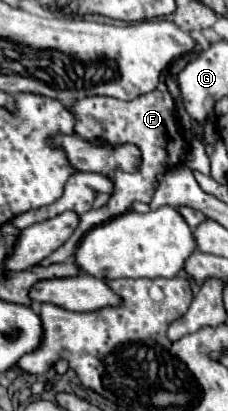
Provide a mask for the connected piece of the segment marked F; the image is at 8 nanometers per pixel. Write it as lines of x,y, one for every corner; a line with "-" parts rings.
155,90
155,92
139,96
139,100
131,100
131,102
115,100
111,96
89,96
89,98
77,100
69,108
75,116
75,134
79,138
83,138
85,142
111,144
111,146
135,144
135,146
139,146
139,150
143,154
143,164
141,164
141,172
137,172
137,174
125,174
119,168
115,168
113,174
109,176
113,182
113,196
109,198
109,202
99,210
89,210
89,212
81,214
79,224
77,224
75,232
71,234
71,238
63,246
59,246
51,256
47,256
41,264
71,260
71,256
73,256
79,240
85,236
85,232
127,212
135,200
149,204
155,194
155,188
159,184
159,176
165,174
169,168
183,164
185,156
187,156
187,140
179,130
181,124
177,118
177,114
179,114
177,100
169,92

